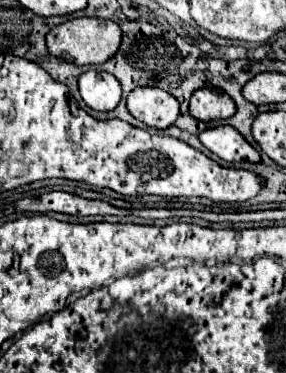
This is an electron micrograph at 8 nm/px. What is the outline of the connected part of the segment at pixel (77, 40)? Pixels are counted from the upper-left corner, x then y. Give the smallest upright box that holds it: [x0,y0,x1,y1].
[47,17,123,65]

